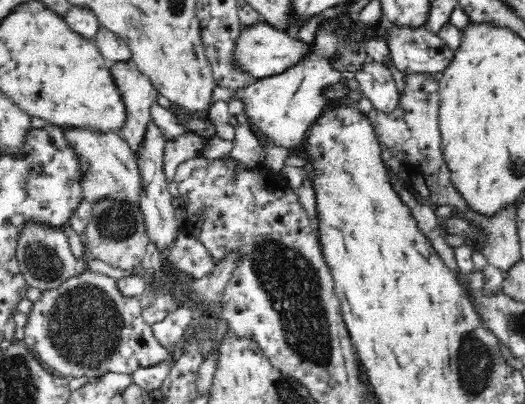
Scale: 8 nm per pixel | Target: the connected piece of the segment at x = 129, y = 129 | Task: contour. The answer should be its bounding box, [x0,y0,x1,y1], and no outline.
[109,61,159,154]

